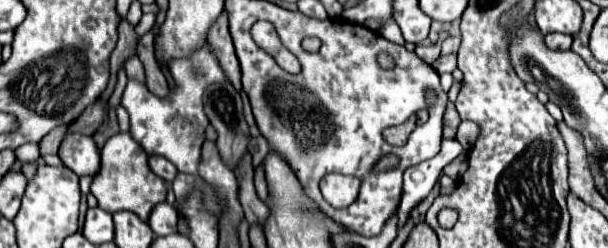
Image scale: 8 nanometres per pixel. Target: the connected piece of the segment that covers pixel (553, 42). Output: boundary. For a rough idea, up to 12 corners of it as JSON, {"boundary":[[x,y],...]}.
{"boundary":[[565,33],[545,35],[547,47],[569,49],[573,37]]}

